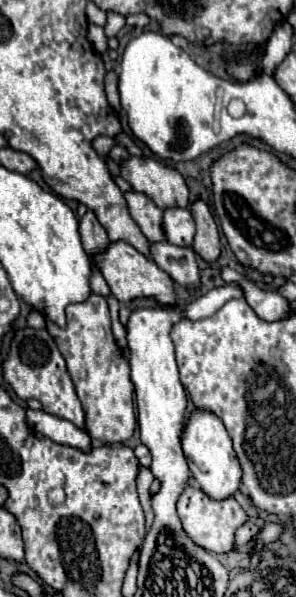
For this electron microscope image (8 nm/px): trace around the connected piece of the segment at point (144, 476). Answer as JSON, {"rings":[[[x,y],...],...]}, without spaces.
{"rings":[[[140,466],[139,473],[136,478],[136,484],[139,500],[145,513],[146,533],[149,531],[154,520],[154,512],[151,506],[151,496],[149,493],[153,480],[154,476],[150,472],[149,468]]]}

